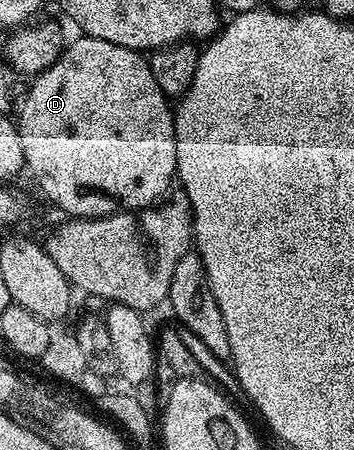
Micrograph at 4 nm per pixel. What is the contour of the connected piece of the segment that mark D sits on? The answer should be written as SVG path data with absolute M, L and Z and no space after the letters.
M79 35L65 45L62 53L37 76L29 81L30 89L26 92L26 101L22 104L22 113L16 116L22 153L26 159L25 167L30 168L38 188L70 218L97 218L112 216L116 212L136 212L139 208L148 208L158 203L171 191L176 180L178 163L176 162L176 138L174 137L174 114L171 101L162 93L160 86L156 86L156 78L152 78L149 59L141 52L133 52L130 48L116 46L112 42L104 42L100 38Z

